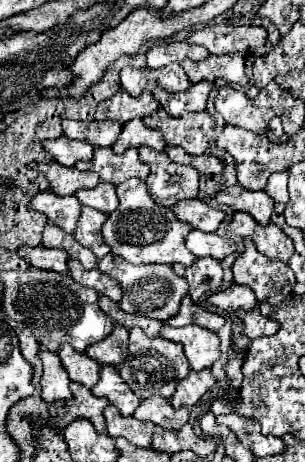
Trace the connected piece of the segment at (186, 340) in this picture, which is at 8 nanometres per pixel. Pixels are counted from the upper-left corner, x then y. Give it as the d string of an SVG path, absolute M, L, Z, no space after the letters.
M162 324L160 336L172 342L180 342L184 346L184 354L192 370L210 368L220 358L220 338L200 326L172 328L168 324Z

